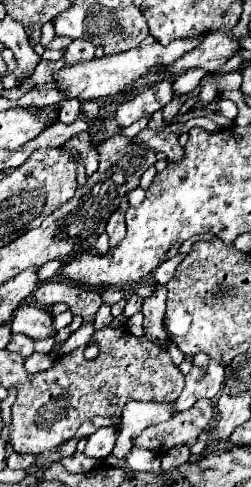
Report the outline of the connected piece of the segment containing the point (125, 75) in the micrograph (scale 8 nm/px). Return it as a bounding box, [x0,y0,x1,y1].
[57,33,209,101]

